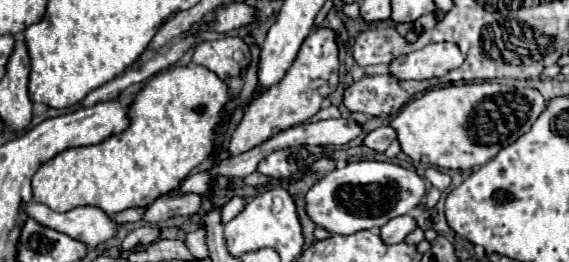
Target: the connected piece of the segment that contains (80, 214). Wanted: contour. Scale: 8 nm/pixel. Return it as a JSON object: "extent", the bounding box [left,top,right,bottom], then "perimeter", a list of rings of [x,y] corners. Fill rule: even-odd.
{"extent":[26,200,118,246],"perimeter":[[[32,200],[26,204],[26,214],[32,220],[36,220],[38,224],[52,228],[56,232],[68,234],[70,238],[80,240],[86,246],[104,244],[118,230],[118,226],[112,224],[110,216],[94,206],[82,206],[82,208],[74,208],[70,212],[60,214],[60,212],[54,212],[48,206]]]}

